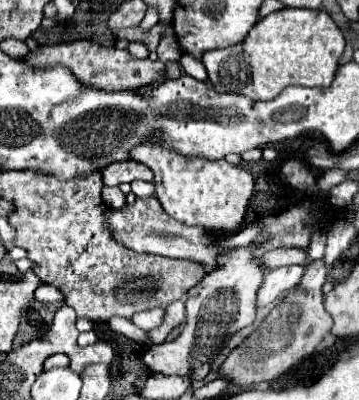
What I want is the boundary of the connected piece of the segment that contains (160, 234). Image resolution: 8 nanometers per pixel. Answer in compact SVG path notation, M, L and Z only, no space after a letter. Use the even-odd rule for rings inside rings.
M157 198L137 200L135 204L131 204L131 206L125 204L119 210L107 208L105 216L107 216L113 238L119 244L123 244L135 252L161 254L167 258L187 258L187 260L193 260L199 264L209 264L213 268L215 268L217 256L223 252L219 248L211 248L215 238L211 238L209 232L203 230L203 226L183 226L181 222L175 222L173 218L169 218L169 214L165 214L165 210L161 208Z

